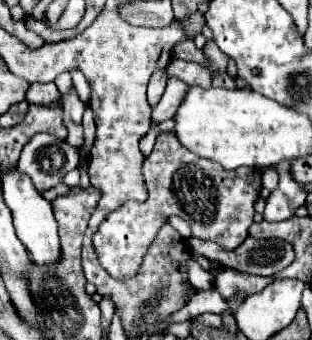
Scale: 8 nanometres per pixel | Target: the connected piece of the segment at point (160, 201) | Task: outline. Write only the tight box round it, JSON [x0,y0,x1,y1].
[92,130,262,280]

